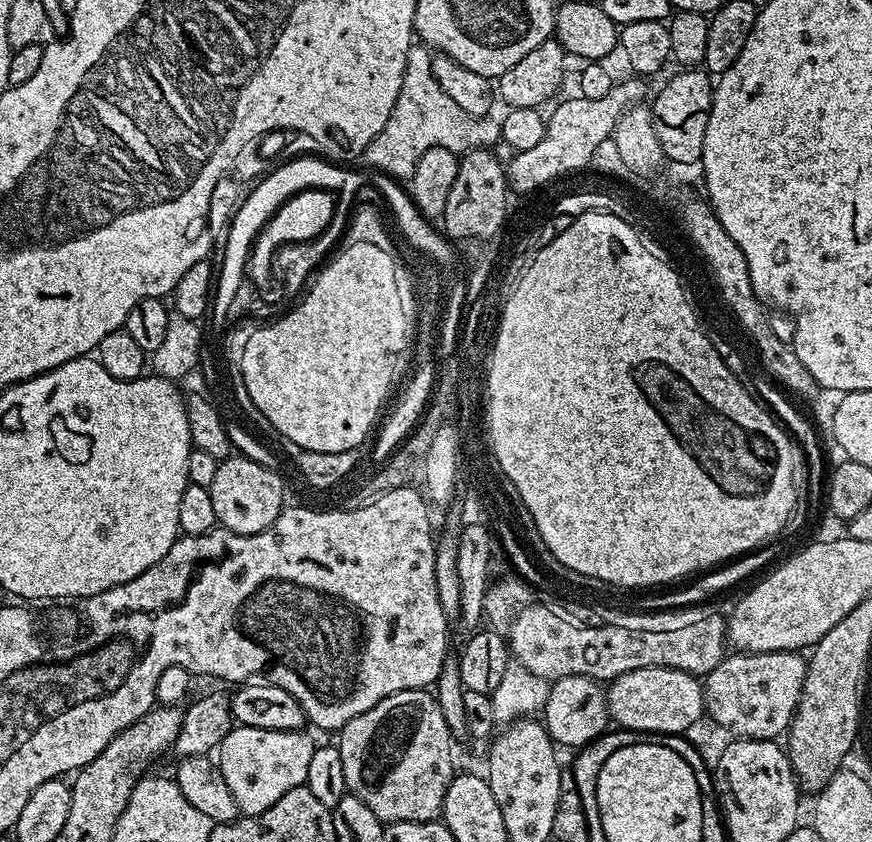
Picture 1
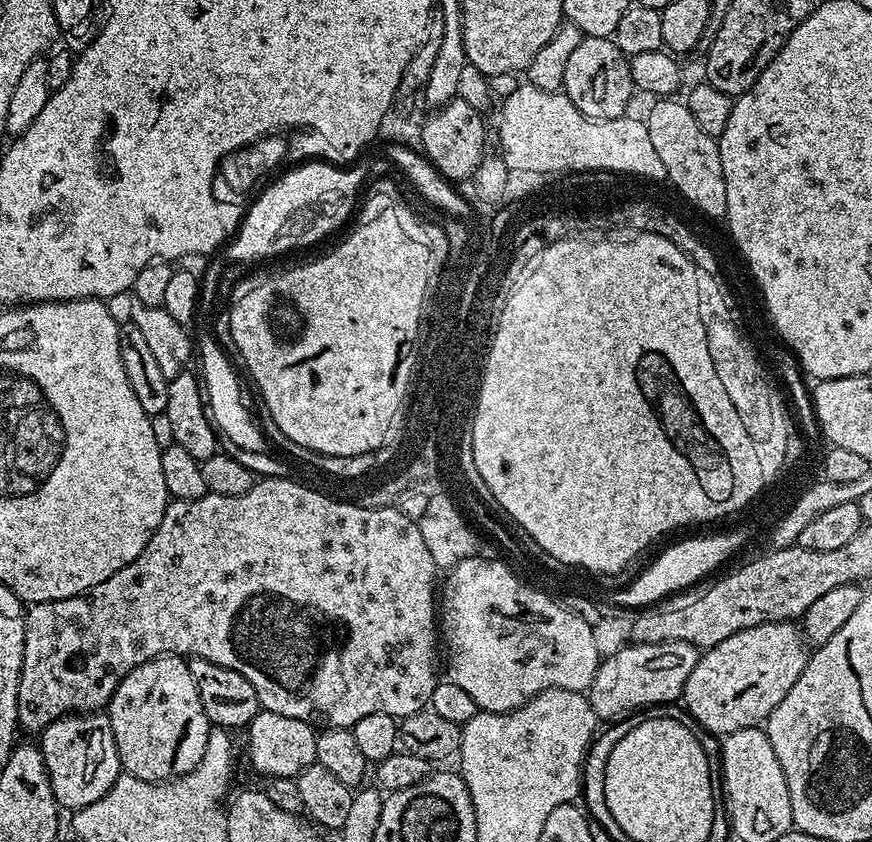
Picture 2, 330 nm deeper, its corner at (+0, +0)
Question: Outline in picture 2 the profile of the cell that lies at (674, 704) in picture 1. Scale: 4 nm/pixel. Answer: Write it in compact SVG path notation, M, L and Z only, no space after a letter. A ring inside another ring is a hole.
M792 622L763 624L730 634L726 642L707 649L694 670L690 670L683 707L697 725L717 738L728 736L734 730L763 725L774 706L786 698L786 690L798 682L809 655L801 629Z

